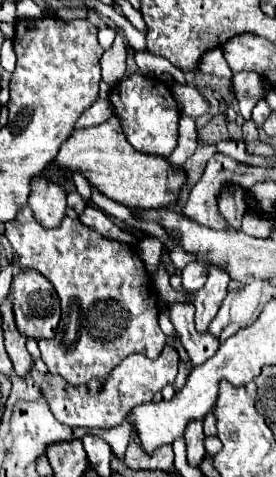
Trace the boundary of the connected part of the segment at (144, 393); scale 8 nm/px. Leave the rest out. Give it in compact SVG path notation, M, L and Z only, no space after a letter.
M164 346L162 354L156 360L144 358L140 354L132 354L132 358L126 358L116 370L102 380L88 382L88 386L72 386L64 382L64 378L46 374L44 382L40 384L40 390L44 398L48 400L48 406L52 414L68 424L68 426L88 426L88 428L112 428L120 424L126 414L138 406L152 402L154 394L160 392L166 384L174 384L178 376L178 352L174 346Z

